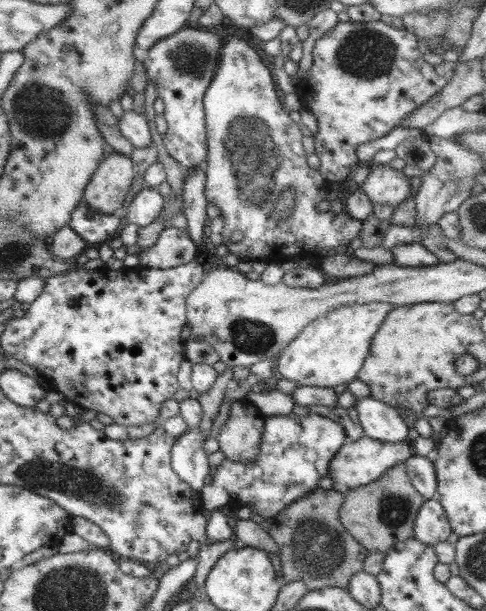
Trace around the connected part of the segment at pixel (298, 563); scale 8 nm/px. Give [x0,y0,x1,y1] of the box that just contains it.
[261,487,369,592]

